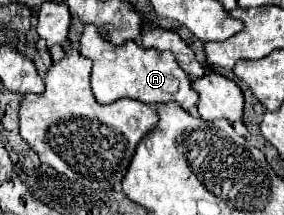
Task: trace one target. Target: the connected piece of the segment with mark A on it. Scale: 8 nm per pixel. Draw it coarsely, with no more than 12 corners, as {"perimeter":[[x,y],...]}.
{"perimeter":[[84,25],[98,103],[198,103],[170,51],[112,45]]}

